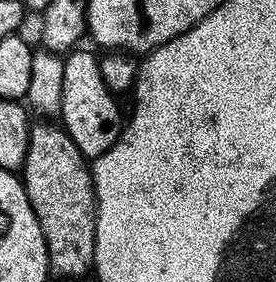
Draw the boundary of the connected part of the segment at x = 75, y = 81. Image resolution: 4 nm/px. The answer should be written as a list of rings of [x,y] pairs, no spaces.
[[[73,50],[64,57],[63,90],[61,91],[60,123],[71,142],[87,158],[101,156],[121,137],[123,115],[117,105],[118,97],[108,88],[100,73],[100,59],[96,51]]]

